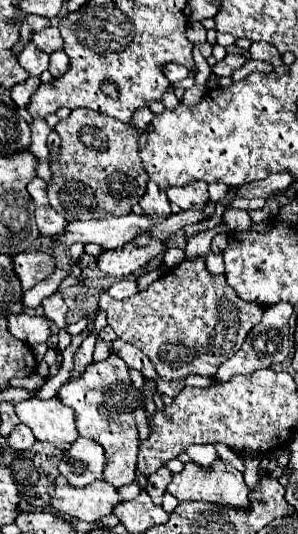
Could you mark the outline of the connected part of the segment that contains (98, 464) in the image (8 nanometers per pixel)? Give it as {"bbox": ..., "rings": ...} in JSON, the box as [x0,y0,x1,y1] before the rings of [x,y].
{"bbox":[58,437,106,487],"rings":[[[78,437],[72,443],[72,449],[68,449],[58,465],[58,471],[70,481],[74,487],[86,487],[96,479],[102,479],[106,465],[104,449],[100,443],[92,439]]]}

